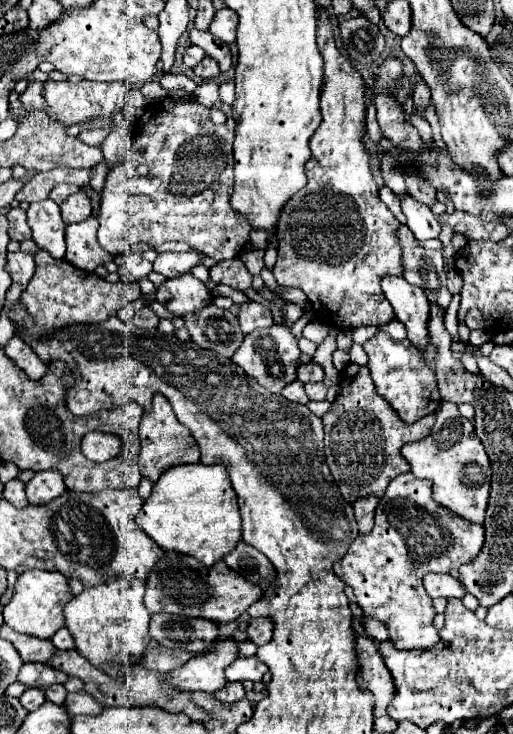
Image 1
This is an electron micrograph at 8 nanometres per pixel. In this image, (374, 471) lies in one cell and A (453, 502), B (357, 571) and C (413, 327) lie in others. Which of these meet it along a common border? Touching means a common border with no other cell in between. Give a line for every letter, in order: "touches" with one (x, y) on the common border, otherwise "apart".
A: touches (416, 440)
B: touches (391, 480)
C: apart

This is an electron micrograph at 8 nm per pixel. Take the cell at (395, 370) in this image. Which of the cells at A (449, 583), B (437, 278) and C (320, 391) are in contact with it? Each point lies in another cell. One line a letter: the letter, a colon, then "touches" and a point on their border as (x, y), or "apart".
A: apart
B: apart
C: apart

